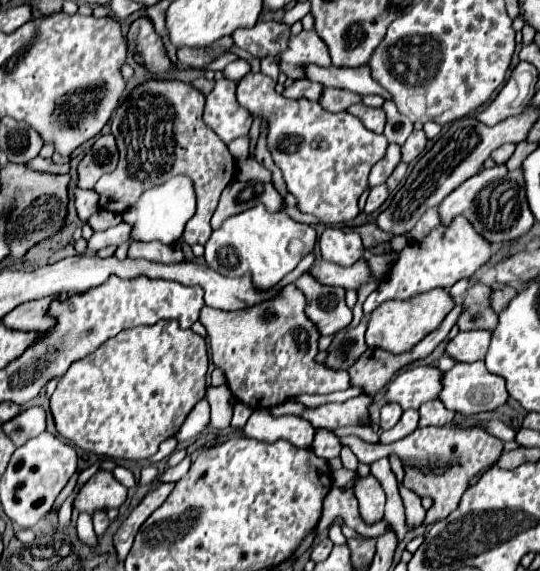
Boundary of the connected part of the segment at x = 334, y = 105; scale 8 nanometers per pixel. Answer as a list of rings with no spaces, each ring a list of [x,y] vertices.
[[[326,89],[322,93],[320,103],[326,105],[328,111],[346,111],[350,105],[362,101],[362,97],[358,93],[346,91],[346,89]]]

